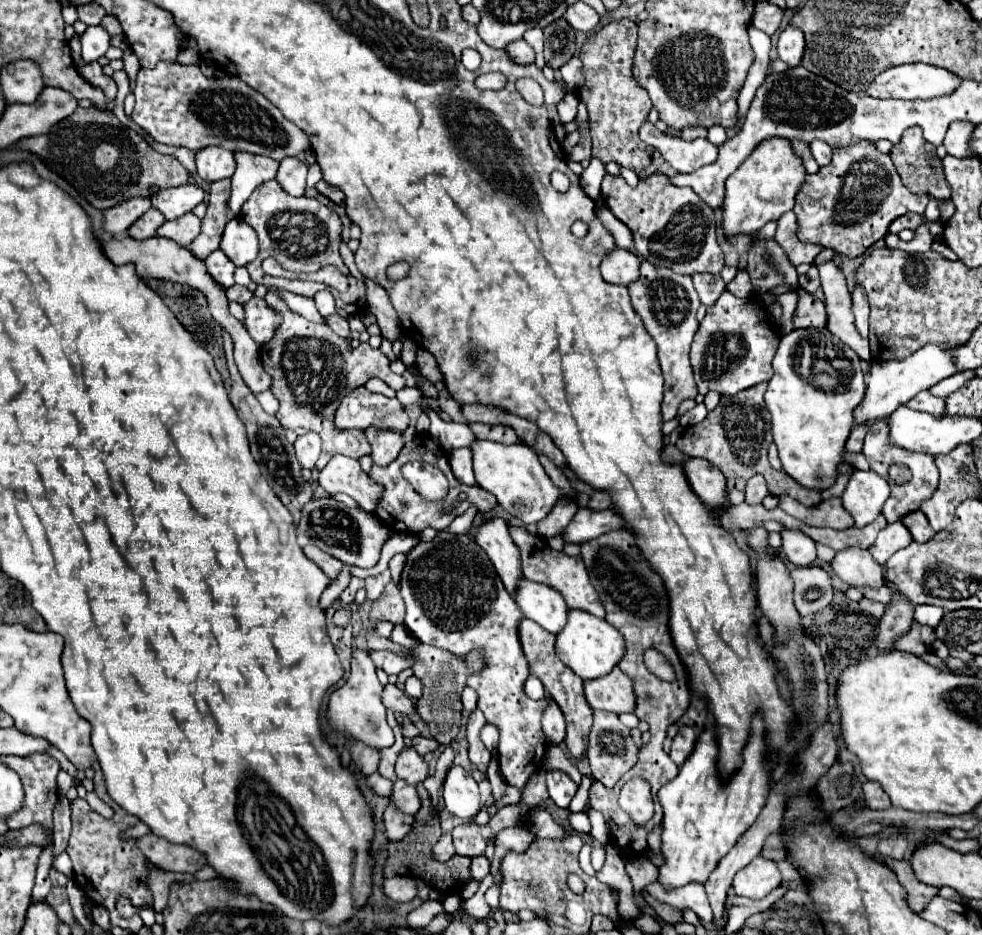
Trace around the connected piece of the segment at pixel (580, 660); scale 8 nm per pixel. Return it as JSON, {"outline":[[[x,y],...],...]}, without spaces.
{"outline":[[[570,608],[566,626],[556,634],[556,654],[582,680],[600,678],[600,676],[608,674],[620,662],[620,658],[624,654],[624,638],[604,618],[598,618],[586,610]]]}

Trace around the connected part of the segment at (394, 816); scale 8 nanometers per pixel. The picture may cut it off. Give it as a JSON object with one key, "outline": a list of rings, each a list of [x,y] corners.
{"outline":[[[388,804],[386,812],[384,812],[384,828],[386,828],[386,836],[390,842],[402,840],[408,834],[412,822],[414,822],[414,816],[400,814],[392,804]]]}

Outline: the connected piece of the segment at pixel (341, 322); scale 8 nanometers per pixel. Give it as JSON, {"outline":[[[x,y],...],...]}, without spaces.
{"outline":[[[332,314],[332,316],[326,316],[326,318],[324,318],[324,324],[330,326],[338,336],[350,338],[350,328],[348,328],[346,318],[342,318],[342,316],[338,316],[338,314]]]}

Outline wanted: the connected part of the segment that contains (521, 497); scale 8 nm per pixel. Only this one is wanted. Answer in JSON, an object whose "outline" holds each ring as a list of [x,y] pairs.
{"outline":[[[474,440],[470,450],[478,486],[492,492],[498,498],[498,504],[512,516],[520,518],[524,524],[538,524],[550,512],[550,506],[554,506],[554,502],[564,496],[544,472],[538,454],[526,444],[518,442],[508,446],[492,440]]]}

